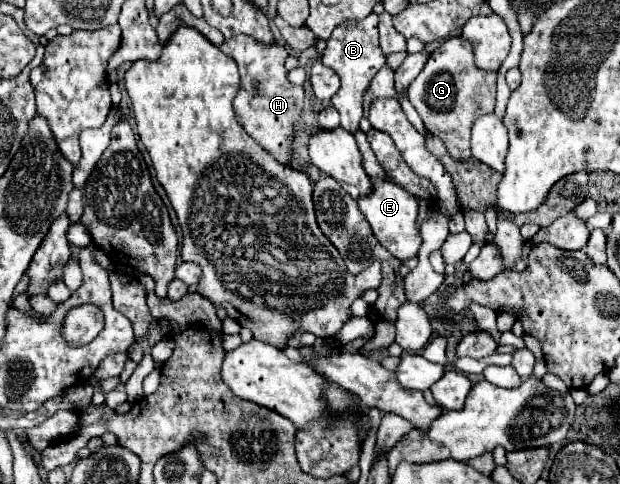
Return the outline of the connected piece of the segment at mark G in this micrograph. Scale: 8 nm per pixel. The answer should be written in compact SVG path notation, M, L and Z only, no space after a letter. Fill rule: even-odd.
M452 36L430 54L424 70L408 86L408 100L418 110L426 130L444 142L452 158L470 158L470 130L474 120L494 112L496 76L496 72L486 72L474 64L474 50L466 38Z

